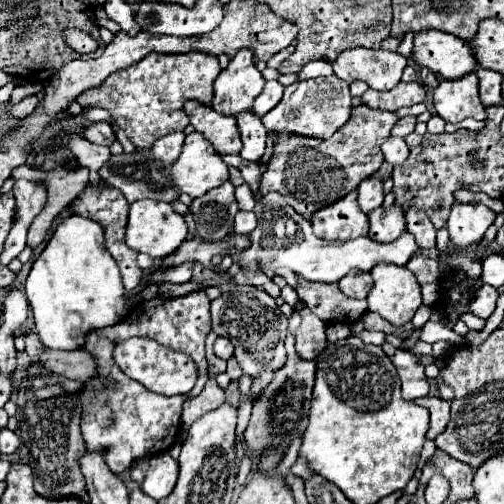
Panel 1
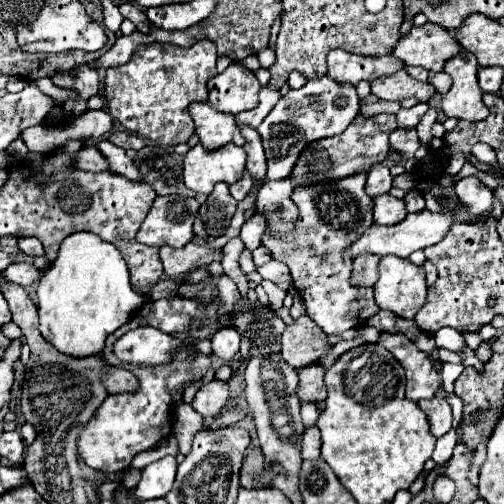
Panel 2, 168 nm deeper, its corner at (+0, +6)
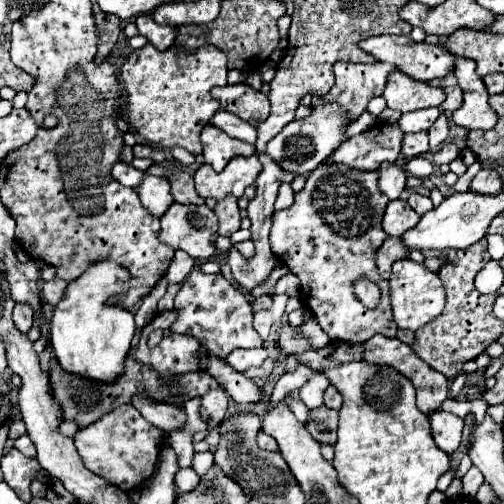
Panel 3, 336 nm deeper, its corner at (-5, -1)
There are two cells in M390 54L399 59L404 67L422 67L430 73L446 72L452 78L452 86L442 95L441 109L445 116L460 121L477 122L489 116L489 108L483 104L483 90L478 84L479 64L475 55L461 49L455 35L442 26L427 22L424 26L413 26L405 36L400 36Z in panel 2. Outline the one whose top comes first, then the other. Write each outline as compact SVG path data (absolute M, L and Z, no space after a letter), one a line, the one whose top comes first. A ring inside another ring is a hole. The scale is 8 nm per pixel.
M427 22L418 28L413 26L405 36L400 36L390 54L394 54L404 67L422 67L430 73L438 73L444 71L447 60L456 56L460 50L461 45L456 42L454 33L448 32L442 26Z
M461 49L456 56L444 64L444 72L452 78L452 86L442 95L441 109L445 116L457 118L460 121L477 122L489 116L489 108L483 104L483 90L478 84L479 64L475 55L468 50Z

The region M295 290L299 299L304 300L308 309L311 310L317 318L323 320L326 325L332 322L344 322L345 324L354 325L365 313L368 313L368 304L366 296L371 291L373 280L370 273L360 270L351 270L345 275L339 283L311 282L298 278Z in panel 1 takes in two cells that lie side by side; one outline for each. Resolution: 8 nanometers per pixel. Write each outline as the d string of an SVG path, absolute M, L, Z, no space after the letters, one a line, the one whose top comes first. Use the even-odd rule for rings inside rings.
M351 270L337 285L345 296L353 299L366 299L371 291L373 280L370 273L366 271Z
M298 278L295 290L299 299L304 300L308 309L326 325L344 322L354 325L368 313L366 299L353 299L345 296L337 284L311 282Z

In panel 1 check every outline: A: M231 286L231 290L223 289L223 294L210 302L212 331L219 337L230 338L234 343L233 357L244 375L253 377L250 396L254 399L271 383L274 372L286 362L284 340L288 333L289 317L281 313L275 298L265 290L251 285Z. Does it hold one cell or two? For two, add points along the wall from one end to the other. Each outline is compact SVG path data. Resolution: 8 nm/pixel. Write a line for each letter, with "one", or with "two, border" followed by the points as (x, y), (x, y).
A: one

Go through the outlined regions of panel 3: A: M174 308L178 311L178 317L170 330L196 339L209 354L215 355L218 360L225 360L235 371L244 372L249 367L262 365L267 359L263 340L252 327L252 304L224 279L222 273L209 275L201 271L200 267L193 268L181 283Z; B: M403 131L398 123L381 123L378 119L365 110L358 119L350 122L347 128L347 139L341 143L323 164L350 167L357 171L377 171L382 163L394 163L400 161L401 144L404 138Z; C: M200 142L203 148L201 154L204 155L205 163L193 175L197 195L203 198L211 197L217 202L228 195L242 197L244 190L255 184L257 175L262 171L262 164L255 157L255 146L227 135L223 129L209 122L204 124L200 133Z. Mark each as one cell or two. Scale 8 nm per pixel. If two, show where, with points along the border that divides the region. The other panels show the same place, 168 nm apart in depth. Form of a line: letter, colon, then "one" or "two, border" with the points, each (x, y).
A: two, border (263, 346), (234, 348), (225, 359)
B: two, border (377, 120), (372, 126), (347, 138)
C: two, border (254, 155), (244, 156), (237, 154), (219, 171), (207, 162), (205, 163)

